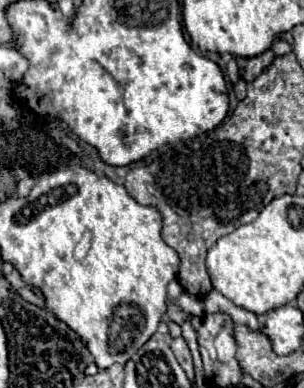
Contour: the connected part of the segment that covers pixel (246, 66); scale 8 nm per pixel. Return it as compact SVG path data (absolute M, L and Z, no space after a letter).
M266 50L254 58L236 58L238 66L240 66L240 74L244 80L248 78L256 78L256 74L260 74L260 70L264 70L264 66L268 66L268 62L272 62L274 52Z

